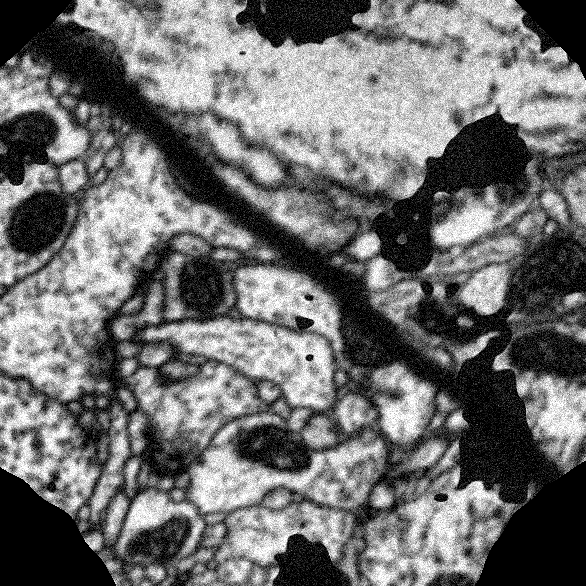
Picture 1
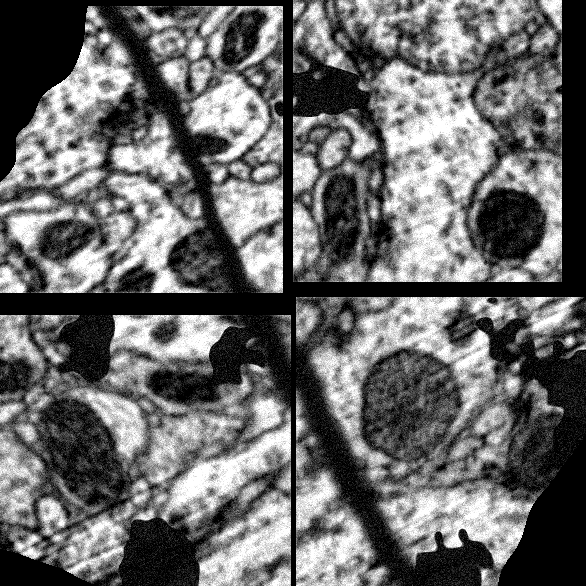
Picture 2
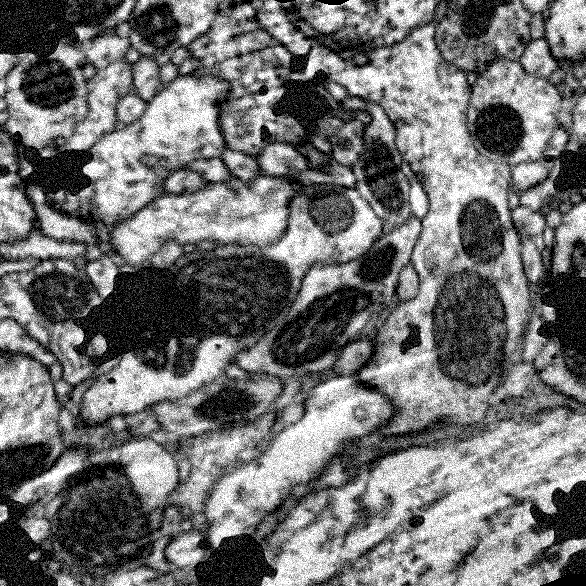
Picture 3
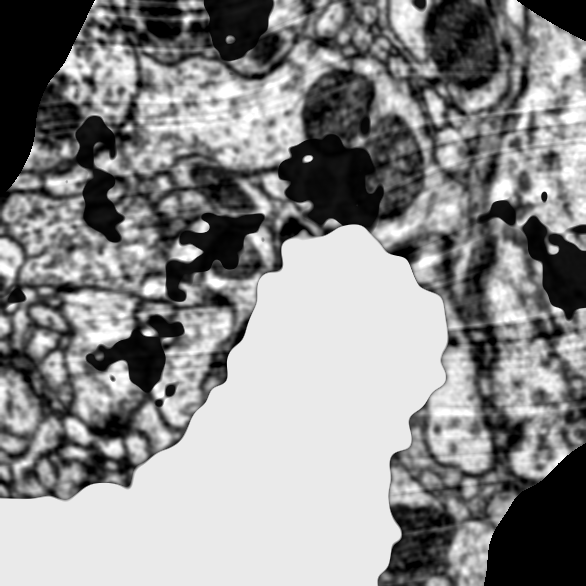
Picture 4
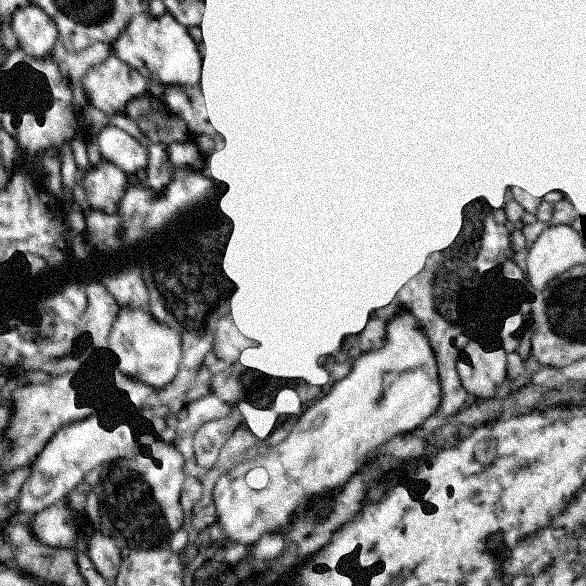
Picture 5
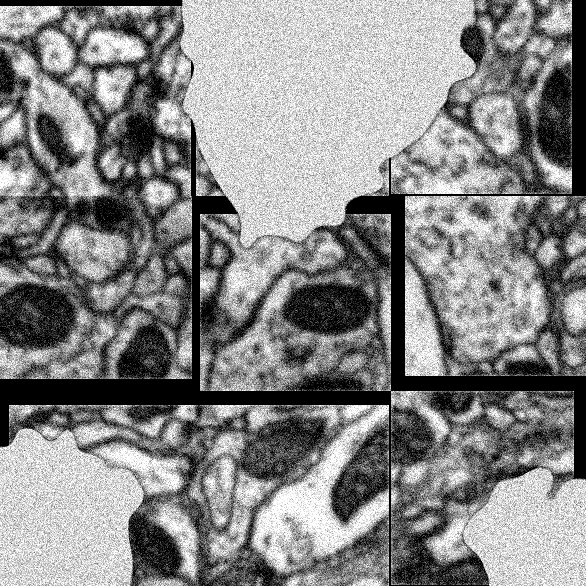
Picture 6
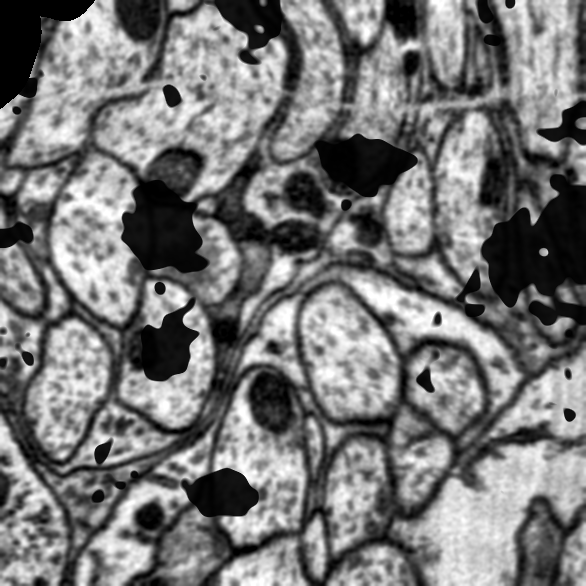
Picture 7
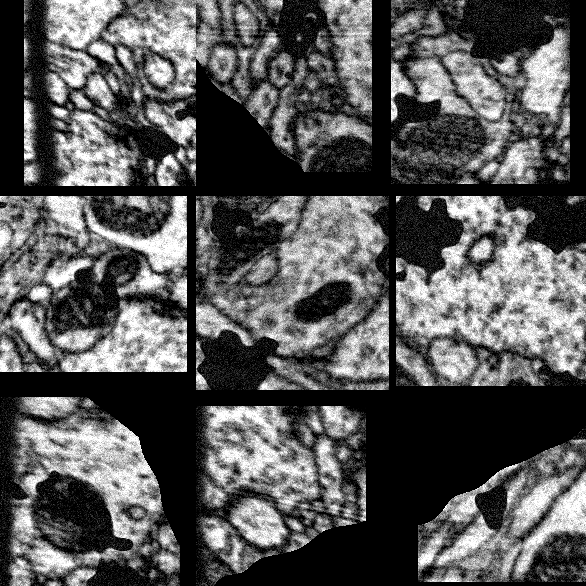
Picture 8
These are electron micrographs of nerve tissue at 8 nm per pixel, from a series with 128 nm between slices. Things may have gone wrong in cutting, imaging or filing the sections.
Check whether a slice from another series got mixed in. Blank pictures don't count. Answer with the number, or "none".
7

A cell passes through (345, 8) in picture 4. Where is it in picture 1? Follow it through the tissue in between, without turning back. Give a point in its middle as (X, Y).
(73, 176)

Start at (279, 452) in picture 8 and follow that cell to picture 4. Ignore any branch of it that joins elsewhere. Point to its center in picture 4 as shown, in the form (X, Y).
(64, 254)

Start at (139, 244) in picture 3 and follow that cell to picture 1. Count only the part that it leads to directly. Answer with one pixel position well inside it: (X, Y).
(303, 367)

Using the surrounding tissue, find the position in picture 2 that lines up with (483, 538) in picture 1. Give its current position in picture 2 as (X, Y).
(28, 132)

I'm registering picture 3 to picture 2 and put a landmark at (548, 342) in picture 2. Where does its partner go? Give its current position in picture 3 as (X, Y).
(554, 212)

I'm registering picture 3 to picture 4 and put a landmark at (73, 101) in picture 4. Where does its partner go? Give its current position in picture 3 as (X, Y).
(353, 0)

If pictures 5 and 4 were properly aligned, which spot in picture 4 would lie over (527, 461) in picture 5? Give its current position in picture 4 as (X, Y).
(553, 157)

